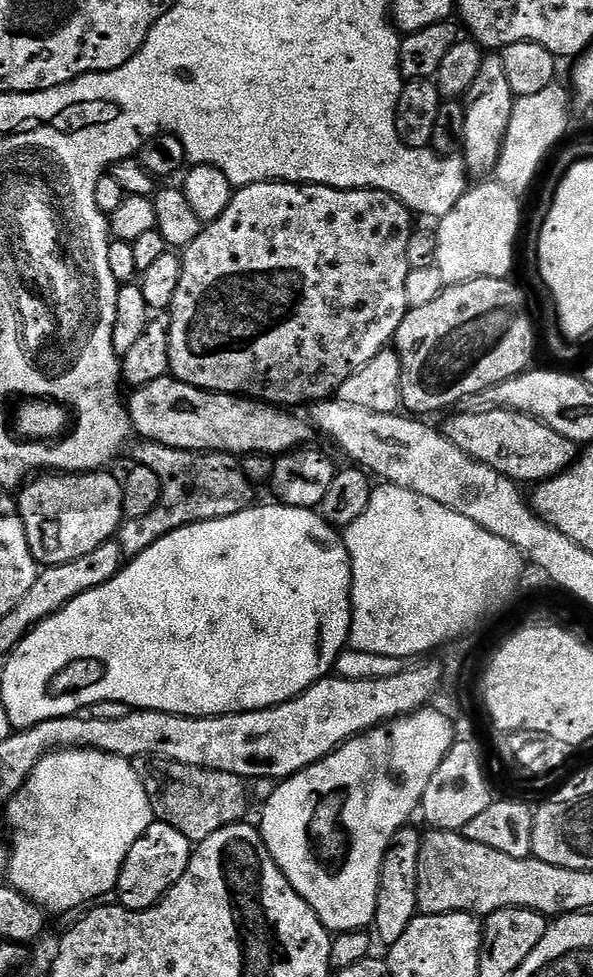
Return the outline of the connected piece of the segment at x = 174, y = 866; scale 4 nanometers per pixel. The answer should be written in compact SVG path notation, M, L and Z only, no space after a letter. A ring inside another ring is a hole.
M153 822L146 834L130 846L130 854L126 854L126 862L122 862L115 890L120 907L132 912L153 908L175 886L178 878L186 874L193 851L193 841L188 840L186 834L174 830L174 826L169 824Z

